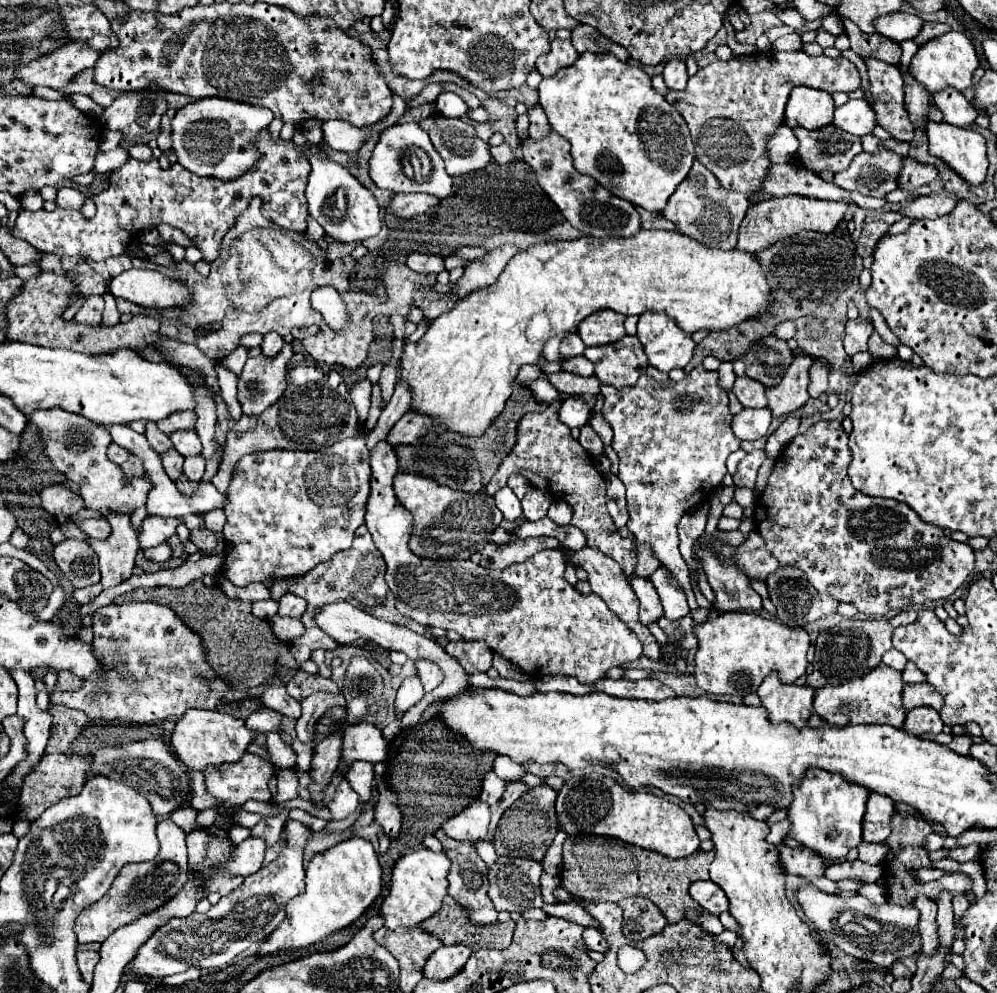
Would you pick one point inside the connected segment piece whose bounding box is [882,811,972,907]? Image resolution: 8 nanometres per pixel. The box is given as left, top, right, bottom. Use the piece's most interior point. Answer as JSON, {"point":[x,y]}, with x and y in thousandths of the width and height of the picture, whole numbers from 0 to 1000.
{"point":[910,861]}

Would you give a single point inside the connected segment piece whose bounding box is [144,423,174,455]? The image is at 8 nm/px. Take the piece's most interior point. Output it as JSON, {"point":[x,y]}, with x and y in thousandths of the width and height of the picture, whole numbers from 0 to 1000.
{"point":[161,446]}

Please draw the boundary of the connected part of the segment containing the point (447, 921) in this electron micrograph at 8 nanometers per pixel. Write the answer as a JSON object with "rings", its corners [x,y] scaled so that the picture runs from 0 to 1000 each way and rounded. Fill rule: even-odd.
{"rings":[[[447,901],[443,913],[439,919],[435,919],[431,925],[423,930],[425,938],[431,938],[433,942],[439,942],[445,952],[467,952],[473,958],[479,956],[504,956],[514,950],[514,938],[516,927],[512,930],[493,930],[487,934],[475,934],[467,925],[467,917]]]}

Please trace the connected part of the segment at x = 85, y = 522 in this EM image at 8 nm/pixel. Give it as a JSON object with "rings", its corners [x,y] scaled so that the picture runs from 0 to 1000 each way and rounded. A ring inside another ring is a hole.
{"rings":[[[78,523],[74,525],[88,541],[94,543],[106,543],[110,539],[110,527],[104,527],[102,523]]]}

